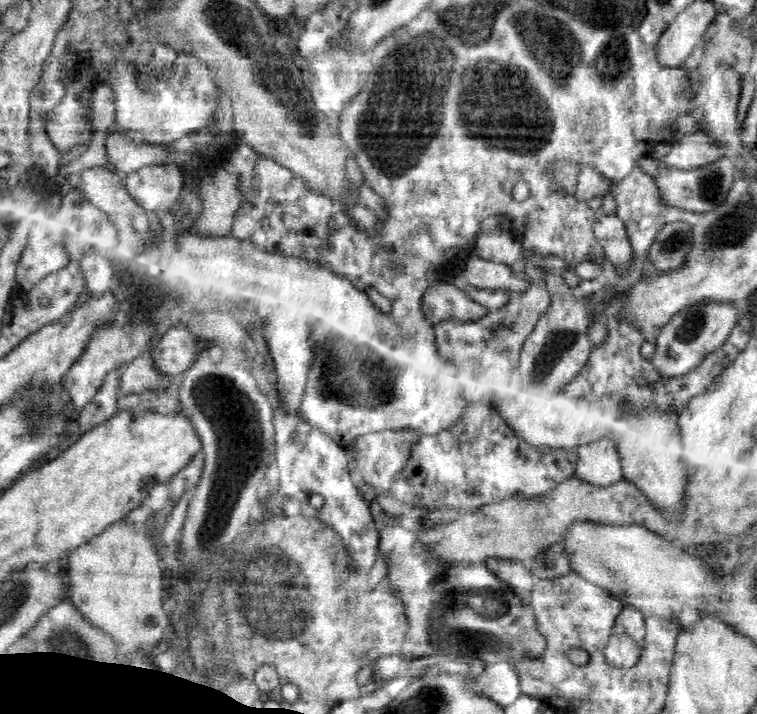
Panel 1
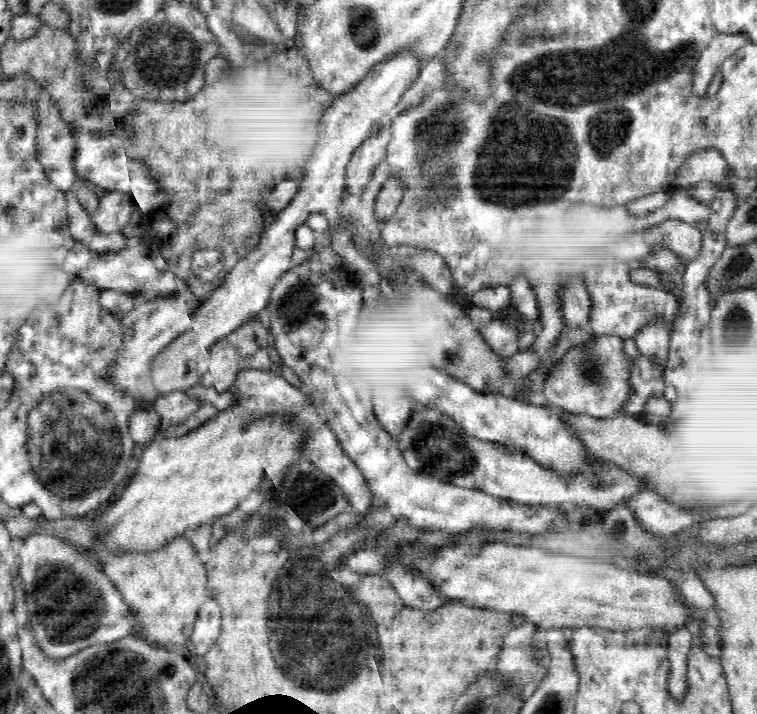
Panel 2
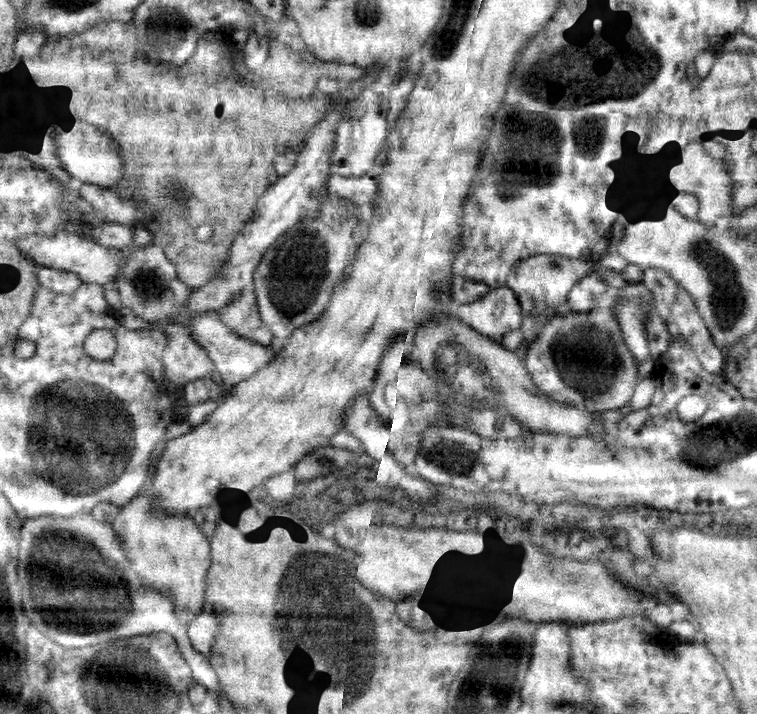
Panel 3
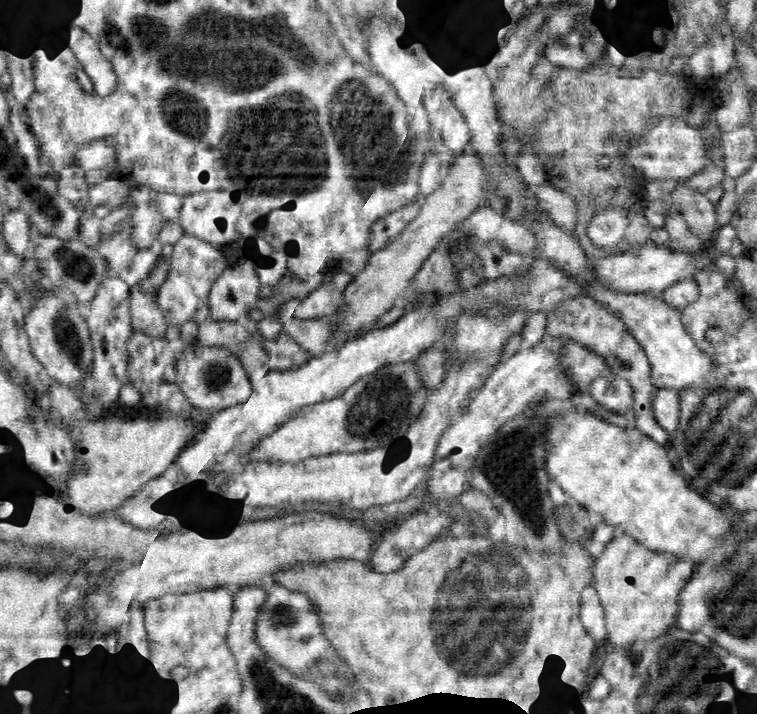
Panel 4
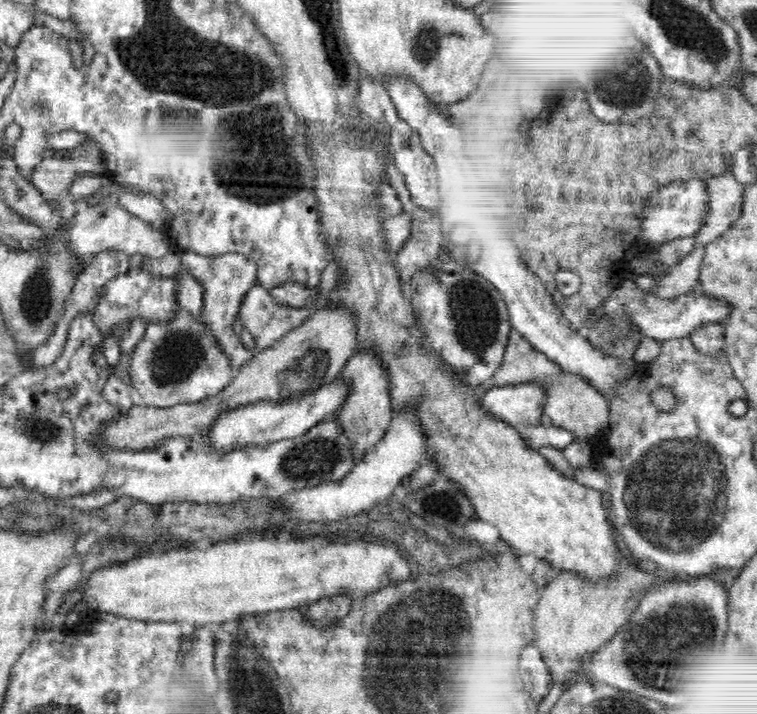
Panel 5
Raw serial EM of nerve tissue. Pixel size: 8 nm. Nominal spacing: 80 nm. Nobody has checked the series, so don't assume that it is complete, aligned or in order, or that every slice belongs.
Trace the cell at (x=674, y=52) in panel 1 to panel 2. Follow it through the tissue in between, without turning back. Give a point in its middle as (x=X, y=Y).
(x=720, y=48)

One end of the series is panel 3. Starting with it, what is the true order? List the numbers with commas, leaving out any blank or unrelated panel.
3, 5, 2, 4, 1

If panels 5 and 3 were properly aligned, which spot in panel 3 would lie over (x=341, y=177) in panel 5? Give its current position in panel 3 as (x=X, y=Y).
(x=438, y=149)

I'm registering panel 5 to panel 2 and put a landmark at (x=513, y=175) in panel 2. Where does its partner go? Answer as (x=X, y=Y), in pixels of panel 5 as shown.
(x=269, y=175)

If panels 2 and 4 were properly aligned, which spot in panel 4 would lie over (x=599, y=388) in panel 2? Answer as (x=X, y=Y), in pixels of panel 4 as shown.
(x=199, y=376)

